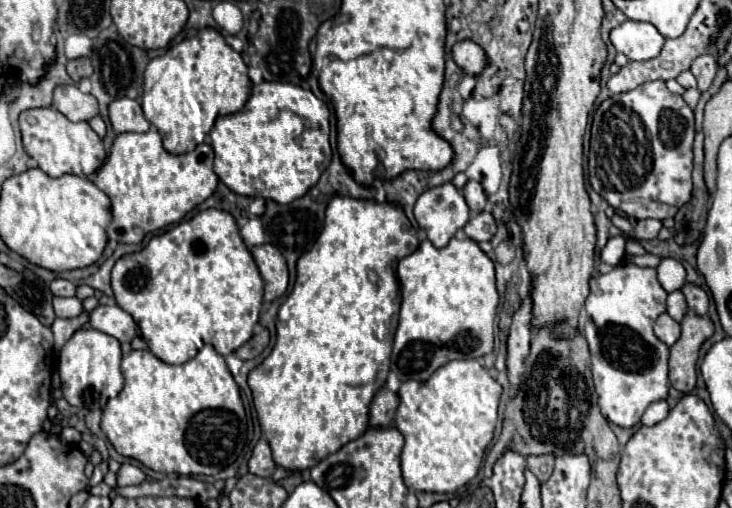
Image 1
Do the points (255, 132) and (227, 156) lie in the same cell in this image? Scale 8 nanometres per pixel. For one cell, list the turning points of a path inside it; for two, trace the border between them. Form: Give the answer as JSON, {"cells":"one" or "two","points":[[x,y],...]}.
{"cells":"one","points":[[246,137],[239,146],[228,154]]}

